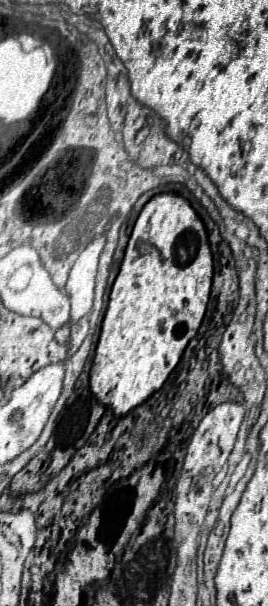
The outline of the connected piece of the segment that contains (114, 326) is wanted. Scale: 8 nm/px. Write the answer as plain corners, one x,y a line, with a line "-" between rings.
170,193
152,197
132,229
90,369
91,392
114,417
124,417
166,383
204,319
212,275
208,235
190,203

